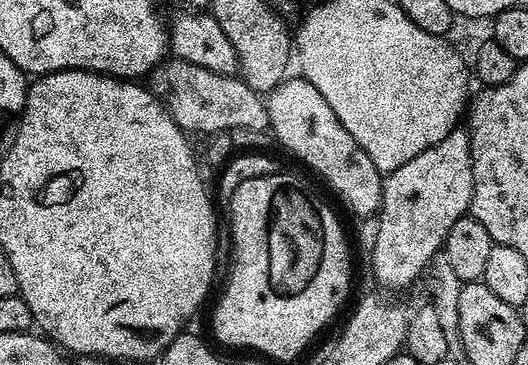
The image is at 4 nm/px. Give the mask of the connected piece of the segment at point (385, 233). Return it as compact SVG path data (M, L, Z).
M458 125L447 137L443 137L443 141L431 145L431 149L423 149L419 157L411 157L407 165L399 165L399 169L384 176L381 184L381 209L377 215L379 237L371 252L374 277L393 291L411 286L424 273L425 266L429 267L438 258L444 248L447 233L451 233L451 225L455 225L455 221L459 221L469 211L472 196L473 162L469 152L469 133L464 126Z

